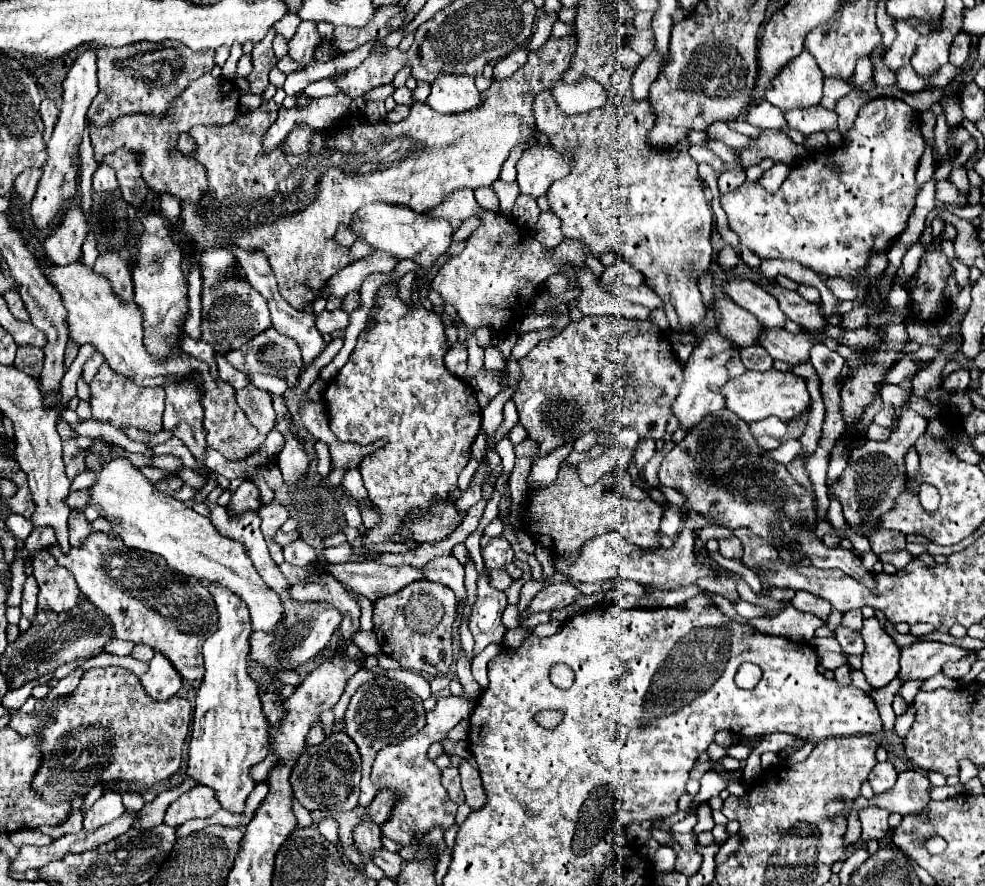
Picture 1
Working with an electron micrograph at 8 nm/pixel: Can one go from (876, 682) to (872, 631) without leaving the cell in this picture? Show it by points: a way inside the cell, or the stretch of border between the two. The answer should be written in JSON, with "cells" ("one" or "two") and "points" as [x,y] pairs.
{"cells":"one","points":[[881,677]]}

